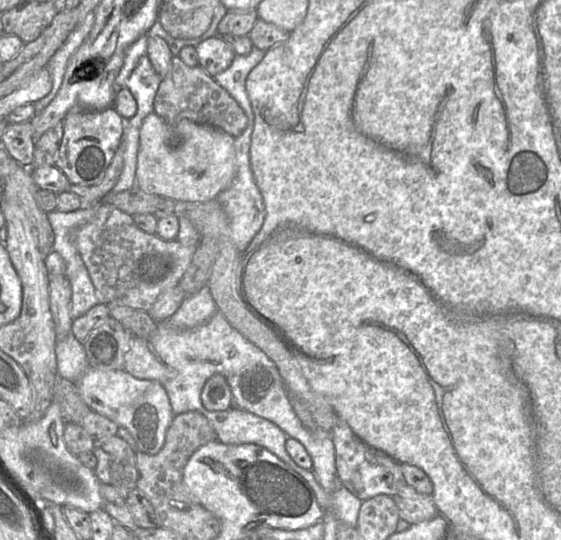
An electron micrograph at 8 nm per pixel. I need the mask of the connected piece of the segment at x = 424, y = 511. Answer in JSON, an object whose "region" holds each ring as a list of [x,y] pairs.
{"region":[[[405,485],[393,498],[400,518],[410,524],[441,515],[431,495],[421,494],[408,485]]]}

